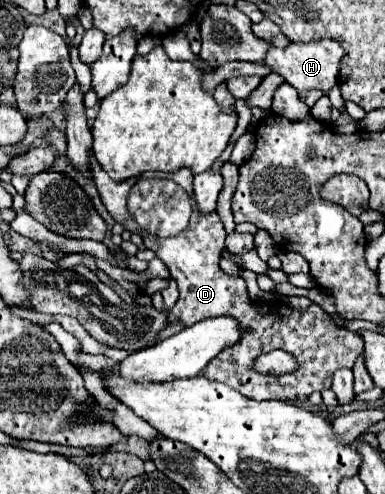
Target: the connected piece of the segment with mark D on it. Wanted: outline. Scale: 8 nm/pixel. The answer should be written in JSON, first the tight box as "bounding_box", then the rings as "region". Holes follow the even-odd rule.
{"bounding_box":[92,157,364,403],"region":[[[92,157],[92,179],[112,219],[124,225],[124,229],[128,229],[130,233],[138,233],[144,239],[146,249],[152,249],[176,279],[180,299],[168,311],[170,323],[182,323],[184,327],[190,327],[210,317],[228,315],[236,319],[240,327],[244,327],[244,335],[240,337],[240,343],[226,347],[224,351],[220,351],[220,355],[216,355],[216,359],[212,359],[212,363],[208,363],[206,371],[202,373],[206,379],[226,383],[236,391],[240,391],[244,397],[250,397],[254,401],[276,399],[276,401],[304,403],[314,391],[330,389],[332,375],[340,367],[346,369],[354,367],[356,359],[362,355],[364,349],[364,341],[358,333],[336,327],[336,323],[332,323],[332,317],[314,303],[308,309],[292,309],[280,299],[252,301],[246,291],[246,281],[242,277],[228,277],[220,269],[218,263],[224,251],[226,231],[216,213],[198,215],[198,211],[194,211],[188,227],[180,235],[168,239],[156,239],[154,235],[140,231],[140,227],[136,227],[136,223],[128,219],[128,211],[124,211],[124,199],[128,197],[128,183],[132,183],[132,179],[124,183],[114,183],[102,171],[102,167],[96,163],[94,157]],[[272,349],[288,351],[296,359],[296,363],[300,363],[300,367],[288,375],[258,375],[258,371],[252,371],[254,359]]]}

